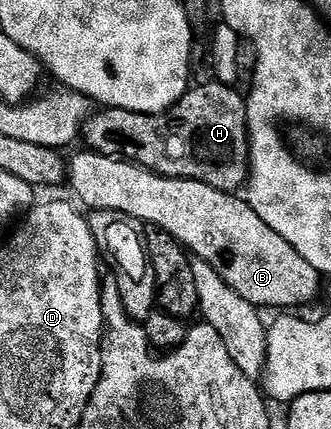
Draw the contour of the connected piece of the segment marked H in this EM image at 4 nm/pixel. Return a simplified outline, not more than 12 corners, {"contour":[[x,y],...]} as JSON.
{"contour":[[191,86],[161,115],[98,109],[80,139],[169,179],[250,177],[237,86]]}

